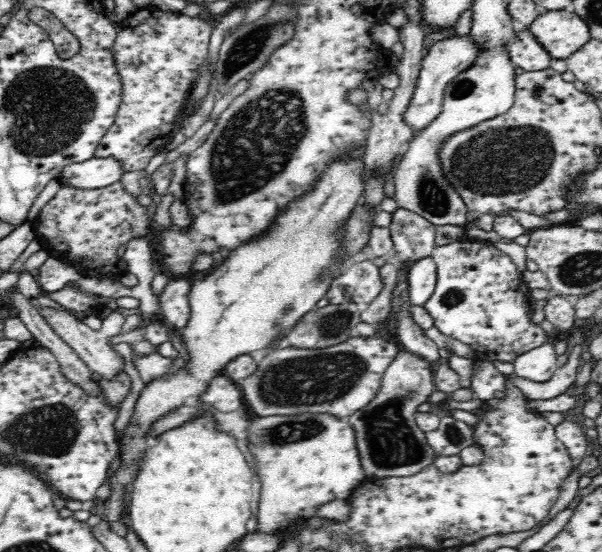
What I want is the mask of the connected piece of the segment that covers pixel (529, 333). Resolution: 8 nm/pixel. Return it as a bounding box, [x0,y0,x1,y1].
[424,238,556,363]

